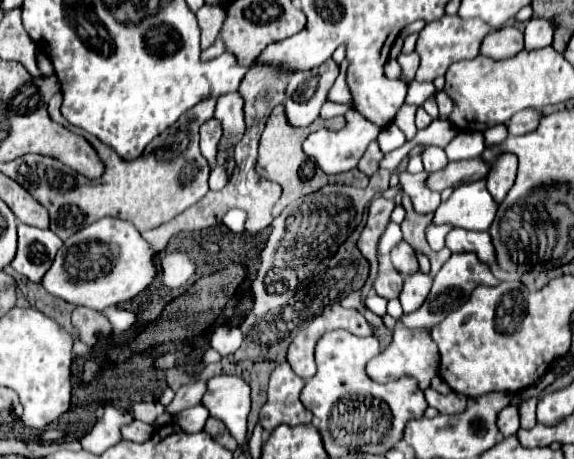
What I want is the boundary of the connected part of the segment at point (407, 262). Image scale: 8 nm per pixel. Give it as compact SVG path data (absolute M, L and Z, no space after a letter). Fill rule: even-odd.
M401 242L397 248L391 250L391 262L393 262L395 270L401 276L411 276L411 274L415 274L419 270L419 262L417 262L415 250L407 242Z

